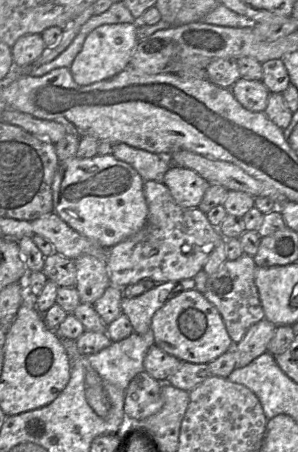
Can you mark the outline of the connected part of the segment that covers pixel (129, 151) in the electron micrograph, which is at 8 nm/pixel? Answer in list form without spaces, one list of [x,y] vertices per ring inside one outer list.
[[[117,144],[112,155],[131,165],[144,181],[163,182],[165,173],[172,166],[168,156],[161,156],[127,144]]]

